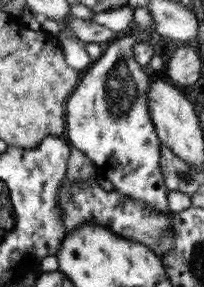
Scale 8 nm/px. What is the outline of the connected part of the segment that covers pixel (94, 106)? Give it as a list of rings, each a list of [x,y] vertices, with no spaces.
[[[155,22],[150,30],[141,30],[132,26],[123,33],[117,33],[113,41],[109,41],[97,61],[81,73],[74,90],[65,100],[64,110],[64,138],[70,147],[78,149],[89,161],[97,167],[99,175],[111,182],[113,190],[117,193],[143,202],[153,212],[168,212],[167,193],[159,169],[160,141],[156,136],[153,122],[148,114],[147,92],[150,86],[149,77],[140,74],[134,66],[132,45],[137,42],[147,42],[155,34]]]

